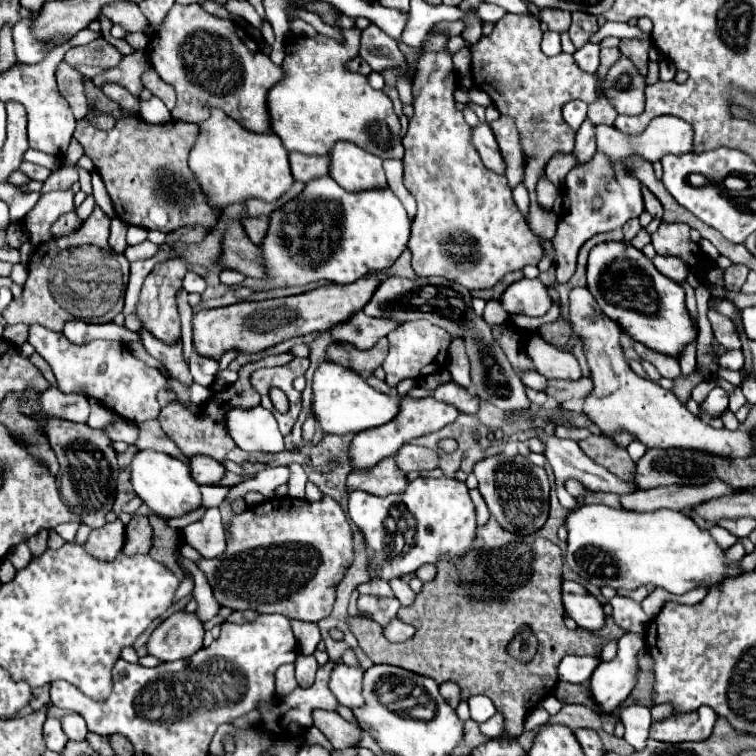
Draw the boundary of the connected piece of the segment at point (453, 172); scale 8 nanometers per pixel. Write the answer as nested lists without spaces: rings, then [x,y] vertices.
[[[429,33],[425,51],[415,63],[415,115],[403,137],[405,187],[417,201],[409,249],[417,275],[441,275],[467,289],[489,289],[511,271],[537,265],[543,249],[515,207],[505,177],[485,169],[473,149],[471,127],[455,109],[453,91],[459,81],[445,43],[447,37]]]

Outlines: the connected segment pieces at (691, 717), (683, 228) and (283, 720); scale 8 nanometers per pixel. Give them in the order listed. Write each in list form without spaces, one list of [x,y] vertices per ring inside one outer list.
[[[703,705],[693,713],[681,713],[681,717],[673,713],[667,719],[653,721],[649,733],[653,739],[665,741],[665,743],[703,741],[711,735],[715,719],[717,719],[717,713],[707,705]]]
[[[661,221],[659,229],[651,235],[651,243],[657,253],[661,255],[675,255],[681,257],[687,265],[705,267],[707,261],[703,259],[703,251],[697,243],[689,237],[689,225],[685,223],[665,223]]]
[[[329,661],[323,667],[319,667],[317,679],[311,687],[307,687],[307,689],[297,687],[287,697],[279,697],[279,699],[273,697],[271,701],[259,703],[259,709],[263,713],[259,729],[277,735],[277,721],[283,727],[287,727],[291,721],[297,721],[303,727],[311,727],[313,725],[311,711],[313,709],[319,707],[319,709],[335,711],[339,701],[333,697],[333,693],[329,689],[329,673],[333,671],[333,665],[337,665],[337,663]]]

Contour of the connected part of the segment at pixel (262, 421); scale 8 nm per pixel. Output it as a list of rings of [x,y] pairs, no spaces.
[[[257,405],[253,409],[233,409],[227,415],[227,431],[243,451],[283,451],[283,435],[271,411]]]

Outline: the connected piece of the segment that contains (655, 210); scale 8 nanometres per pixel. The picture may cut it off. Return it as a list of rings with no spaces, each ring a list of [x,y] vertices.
[[[643,187],[641,191],[643,191],[643,201],[645,201],[645,211],[649,211],[655,219],[661,219],[661,215],[663,215],[663,207],[661,207],[659,199],[657,199],[647,187]]]

